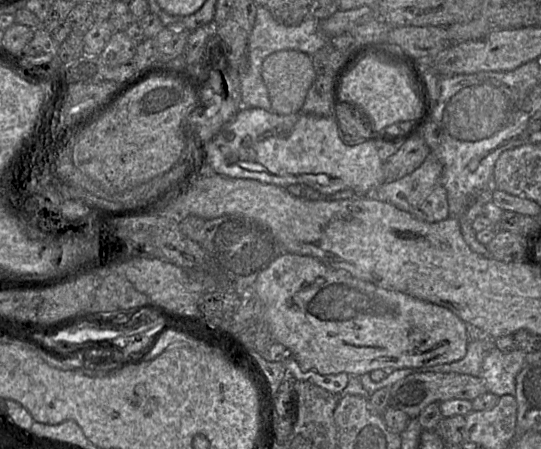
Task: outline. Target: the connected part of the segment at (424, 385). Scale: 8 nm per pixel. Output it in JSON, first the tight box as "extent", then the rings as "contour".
{"extent":[388,372,488,418],"contour":[[[415,372],[400,379],[390,387],[388,406],[403,411],[410,418],[417,418],[429,404],[452,399],[472,401],[488,392],[484,381],[478,376],[458,373]]]}

